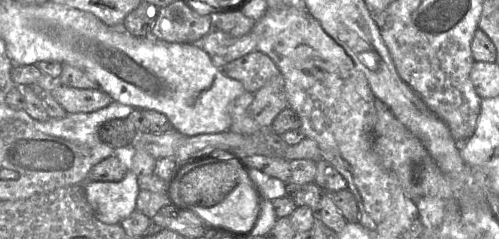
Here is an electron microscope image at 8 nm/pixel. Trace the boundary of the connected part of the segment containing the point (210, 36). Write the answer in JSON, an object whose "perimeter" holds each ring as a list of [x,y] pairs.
{"perimeter":[[[211,30],[198,42],[190,44],[197,44],[209,54],[215,66],[222,68],[235,59],[257,51],[258,37],[251,32],[241,37],[234,37],[219,30]]]}

